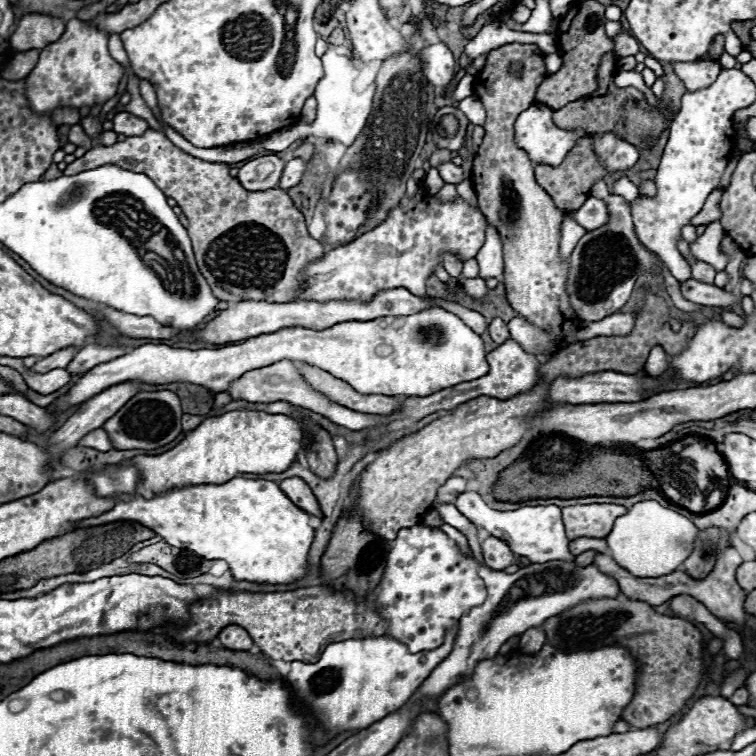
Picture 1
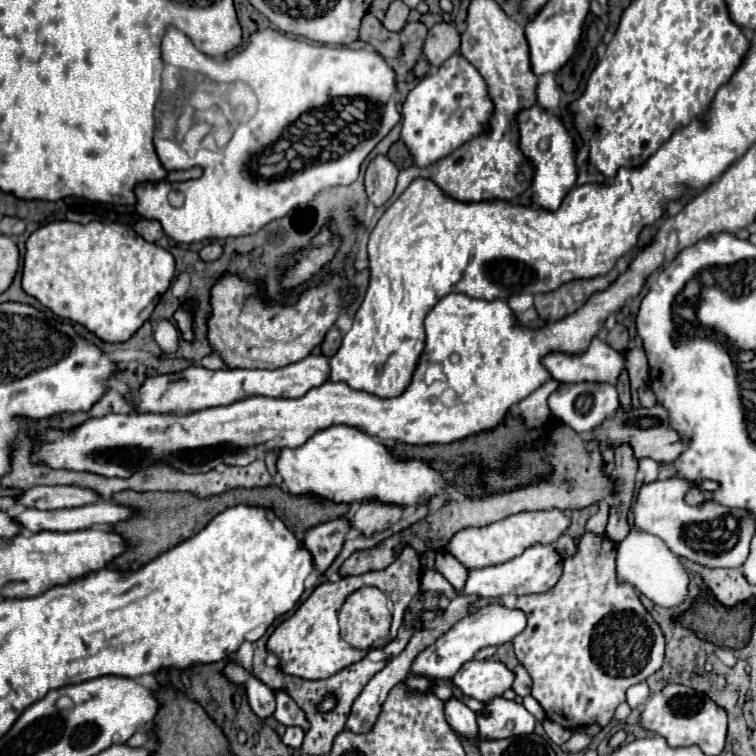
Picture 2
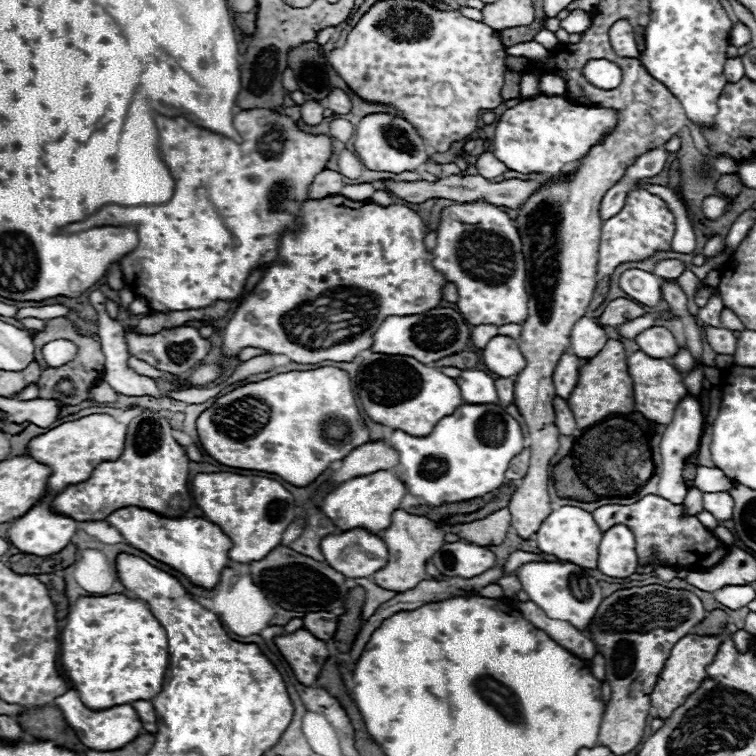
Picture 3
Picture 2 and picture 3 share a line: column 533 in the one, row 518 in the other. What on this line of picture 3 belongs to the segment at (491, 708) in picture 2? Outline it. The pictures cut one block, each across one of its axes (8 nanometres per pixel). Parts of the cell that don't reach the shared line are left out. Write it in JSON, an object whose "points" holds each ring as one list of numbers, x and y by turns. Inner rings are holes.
{"points":[[712,492,704,494,704,510,710,512,720,524,726,520,732,520,732,510,734,510,734,500,728,492]]}

